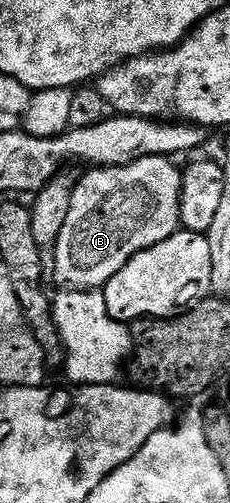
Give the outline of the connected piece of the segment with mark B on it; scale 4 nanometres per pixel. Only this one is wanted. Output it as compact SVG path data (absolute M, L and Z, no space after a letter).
M168 157L140 158L122 166L102 166L90 169L90 174L80 175L75 196L71 200L71 213L67 224L59 232L57 247L53 250L55 268L53 274L70 290L96 290L104 288L136 254L170 238L182 229L181 224L181 179L180 169L172 166Z

